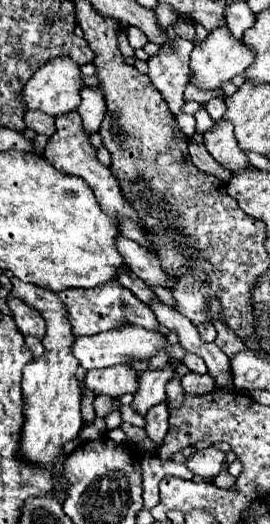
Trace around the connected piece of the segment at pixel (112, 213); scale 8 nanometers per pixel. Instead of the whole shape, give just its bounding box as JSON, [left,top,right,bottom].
[45,111,147,247]

